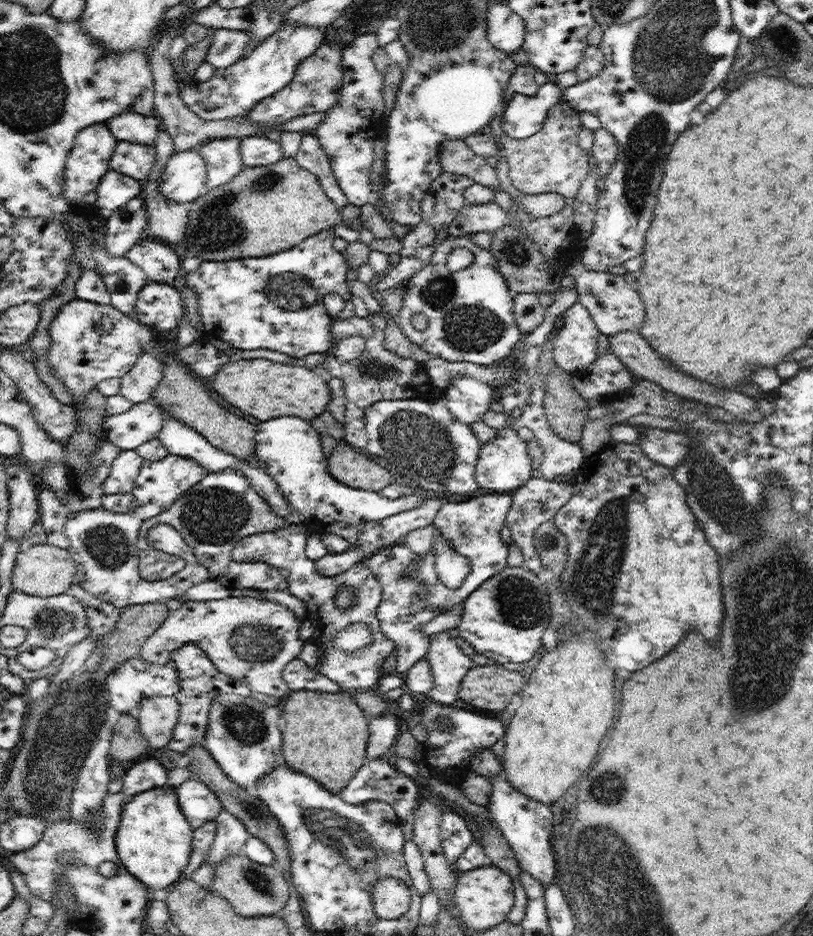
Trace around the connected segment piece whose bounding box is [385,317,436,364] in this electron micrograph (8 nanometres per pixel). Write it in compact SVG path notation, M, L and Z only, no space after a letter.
M389 317L385 330L385 347L390 352L395 352L398 356L417 360L424 364L427 360L436 357L432 353L426 352L420 345L414 344L404 334L396 319Z

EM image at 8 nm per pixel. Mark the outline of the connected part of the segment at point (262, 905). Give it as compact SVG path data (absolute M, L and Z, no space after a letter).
M243 852L231 854L226 860L215 864L215 876L213 876L212 890L219 896L224 897L231 905L235 914L242 917L260 917L278 915L286 907L289 899L288 883L282 875L282 870L275 864L268 866L250 860Z

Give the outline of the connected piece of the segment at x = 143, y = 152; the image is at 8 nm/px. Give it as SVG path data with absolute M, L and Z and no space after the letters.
M119 141L109 162L110 171L116 171L144 182L155 166L156 149L150 145Z

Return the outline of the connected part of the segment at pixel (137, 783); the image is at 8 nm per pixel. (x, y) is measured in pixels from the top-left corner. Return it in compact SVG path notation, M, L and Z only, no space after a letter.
M151 758L136 763L134 766L127 765L125 775L122 777L123 789L121 793L126 800L130 800L135 794L140 794L165 785L168 780L168 769L159 759Z

